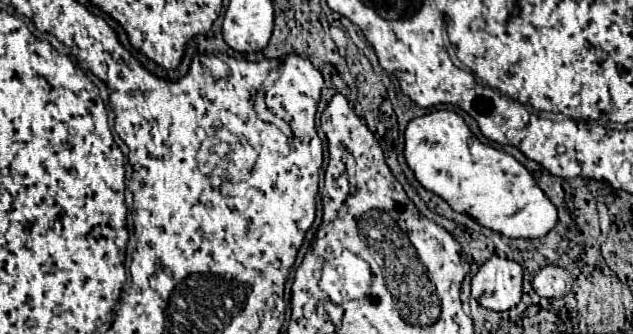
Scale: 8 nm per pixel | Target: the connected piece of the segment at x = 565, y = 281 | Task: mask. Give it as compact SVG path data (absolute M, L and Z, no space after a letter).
M546 265L534 275L532 287L540 297L546 299L564 297L572 289L572 277L558 265Z

